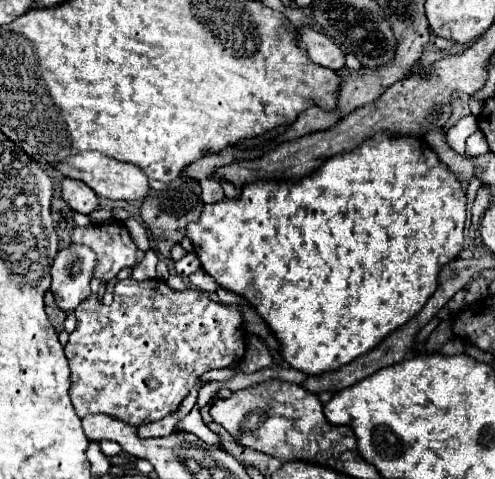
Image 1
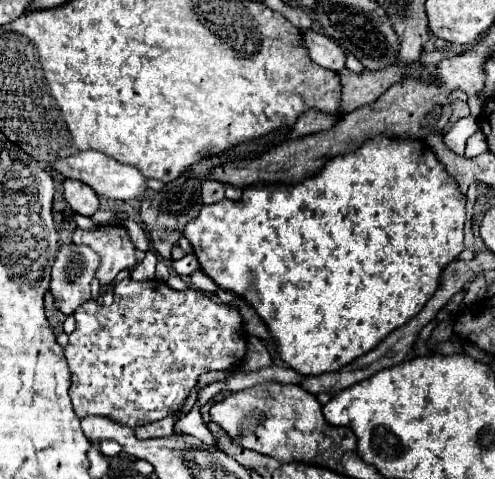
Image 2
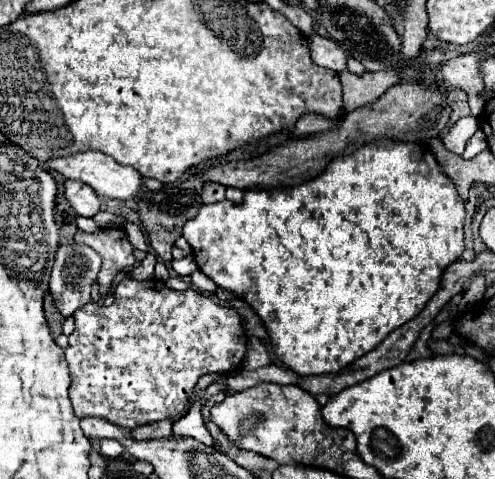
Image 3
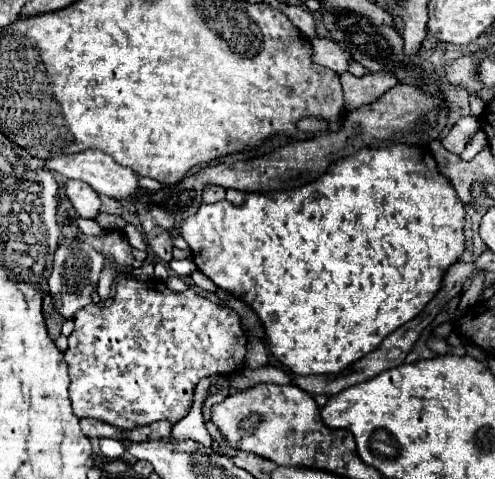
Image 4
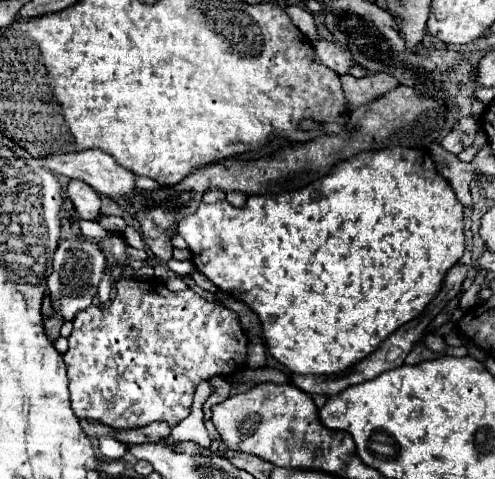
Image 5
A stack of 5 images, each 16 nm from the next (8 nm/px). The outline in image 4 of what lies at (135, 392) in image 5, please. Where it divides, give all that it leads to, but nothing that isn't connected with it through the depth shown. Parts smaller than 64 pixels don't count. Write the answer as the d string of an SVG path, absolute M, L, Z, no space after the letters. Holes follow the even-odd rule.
M130 276L122 278L118 284L116 284L116 290L114 290L114 302L110 306L100 306L100 304L88 304L84 306L80 312L76 312L74 316L74 332L68 336L68 350L64 352L64 358L68 362L68 374L70 374L70 400L72 400L72 408L74 408L74 414L78 418L100 418L104 422L110 422L118 428L136 428L136 426L144 426L144 424L152 424L156 420L170 420L170 422L178 422L180 418L184 418L190 410L190 404L192 404L192 394L194 394L194 386L198 384L198 380L202 376L208 376L208 374L224 374L224 376L232 376L232 374L238 374L242 372L242 366L244 366L244 356L246 356L246 334L242 330L242 324L240 324L240 316L228 308L226 304L218 304L218 302L212 302L204 296L200 296L198 292L194 292L192 288L184 290L184 292L172 292L166 288L164 282L160 280L146 280L146 282L140 282L140 280L134 280Z

